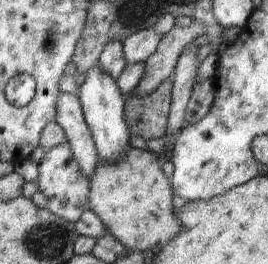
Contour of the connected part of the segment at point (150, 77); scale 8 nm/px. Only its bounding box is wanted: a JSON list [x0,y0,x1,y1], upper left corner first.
[133,25,197,96]

